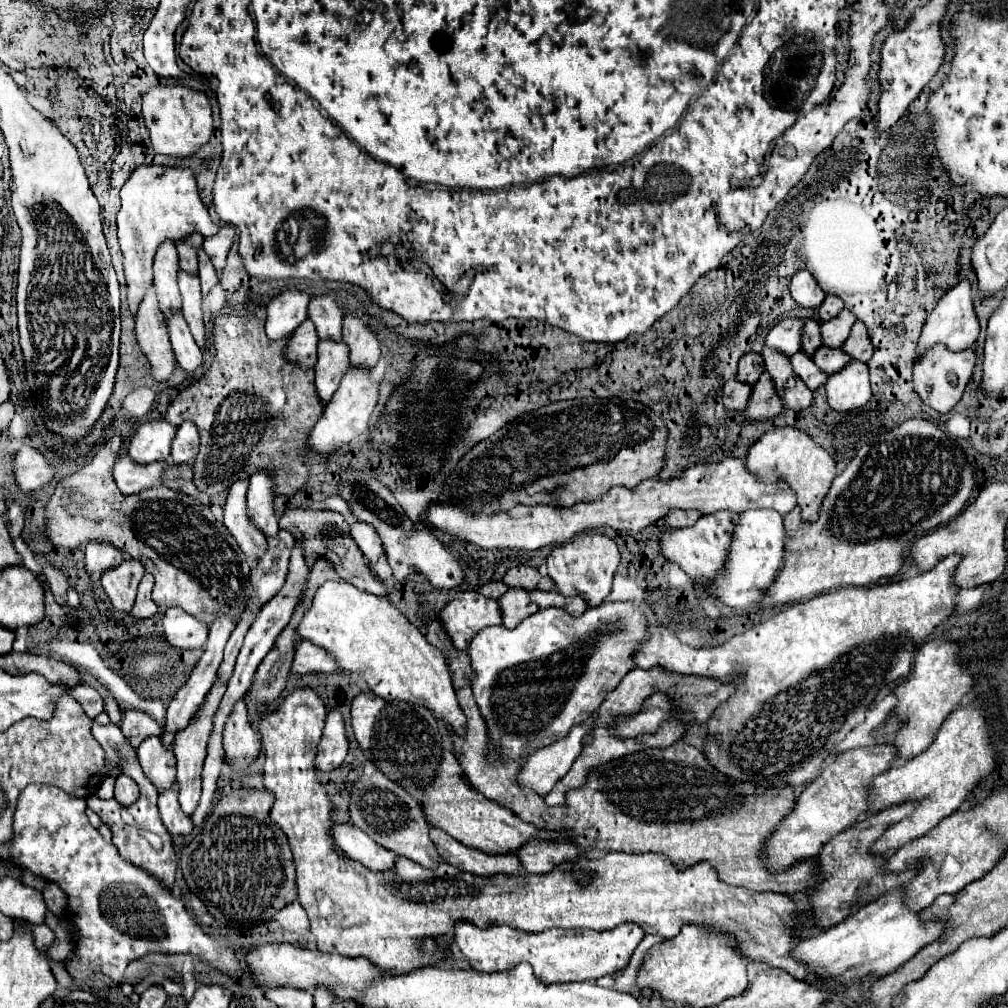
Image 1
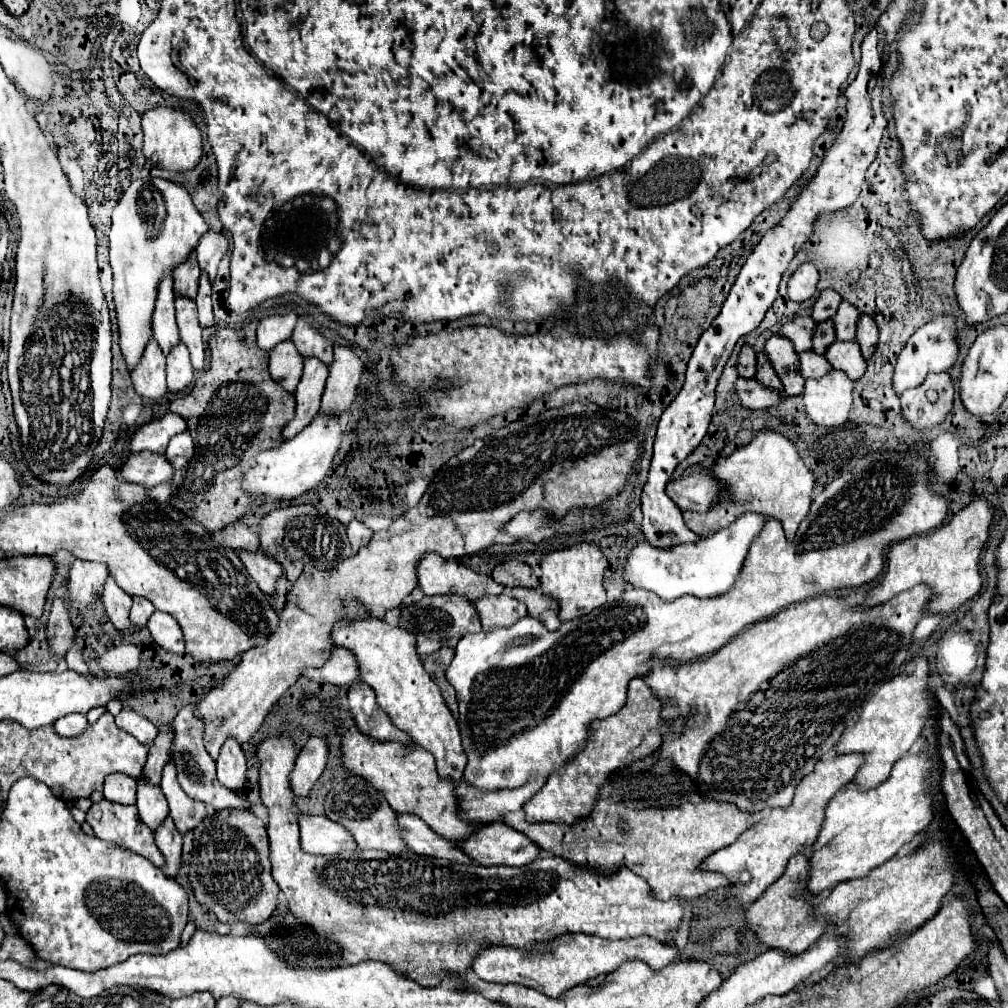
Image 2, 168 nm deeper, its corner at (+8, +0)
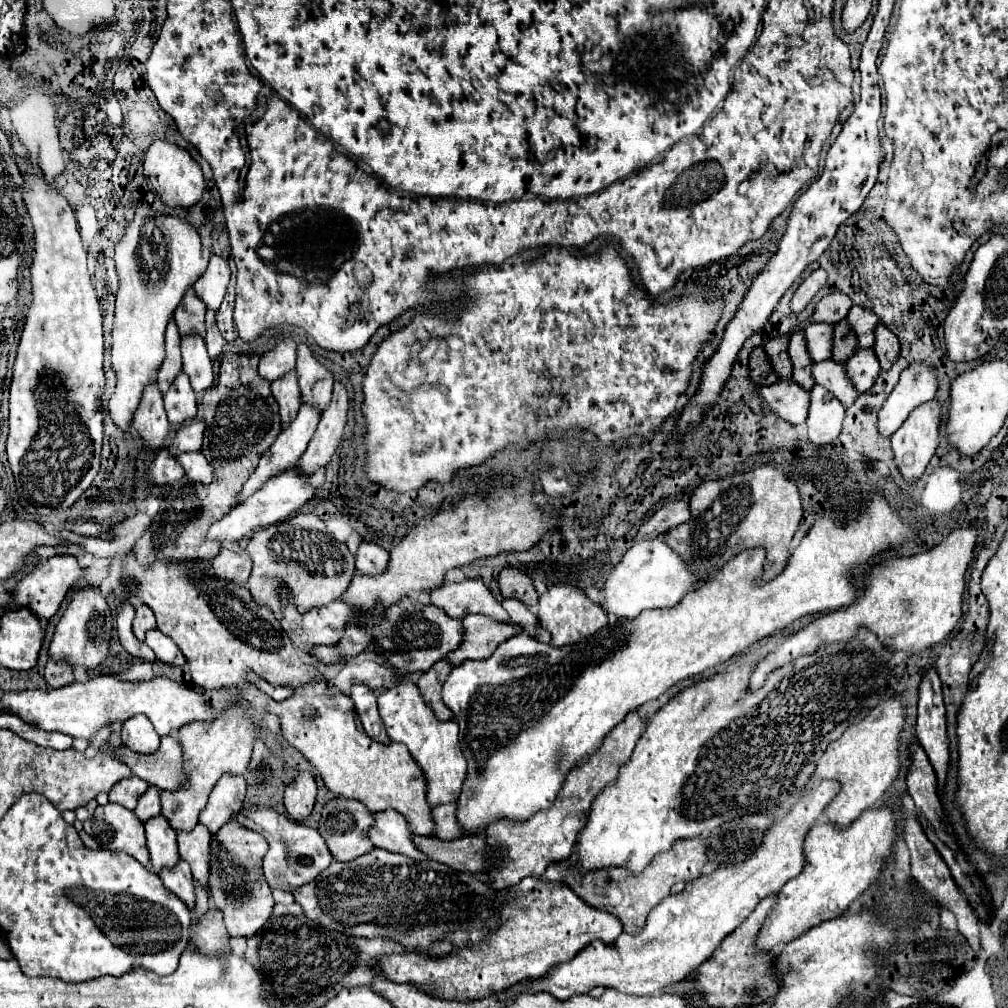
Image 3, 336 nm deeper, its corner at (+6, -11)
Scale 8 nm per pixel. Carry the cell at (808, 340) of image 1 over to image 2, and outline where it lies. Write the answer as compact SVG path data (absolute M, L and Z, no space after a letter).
M823 321L817 325L815 335L813 335L813 351L823 355L825 349L835 341L835 331L833 331L833 321Z

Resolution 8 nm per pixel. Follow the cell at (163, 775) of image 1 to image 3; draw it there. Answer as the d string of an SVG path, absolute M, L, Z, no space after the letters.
M161 814L153 816L151 820L145 822L145 832L147 832L147 848L151 854L151 864L153 864L155 872L159 872L159 868L171 866L171 864L175 864L175 860L179 860L175 830L167 822L167 818L163 818Z

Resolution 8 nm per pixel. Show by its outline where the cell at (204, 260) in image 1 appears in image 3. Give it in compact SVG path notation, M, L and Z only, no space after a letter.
M211 308L207 310L207 314L205 314L205 324L207 324L207 336L205 336L205 344L207 344L207 348L209 348L209 356L213 358L213 360L217 360L223 352L225 352L225 340L223 340L223 336L219 334L219 330L217 330L217 324L215 324L215 312L211 312Z

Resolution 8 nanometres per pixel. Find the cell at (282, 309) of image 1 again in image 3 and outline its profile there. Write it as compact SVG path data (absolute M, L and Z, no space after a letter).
M289 336L281 338L275 348L271 348L269 352L265 352L261 356L259 374L271 382L271 380L283 376L285 372L293 370L295 368L295 358L297 358L295 350L297 350L297 344Z

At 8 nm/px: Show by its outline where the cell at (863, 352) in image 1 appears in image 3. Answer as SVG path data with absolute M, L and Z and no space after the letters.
M879 324L875 328L875 346L873 346L877 358L879 358L879 364L883 370L891 368L891 364L895 362L895 358L899 356L899 340L895 334L889 332L887 326Z

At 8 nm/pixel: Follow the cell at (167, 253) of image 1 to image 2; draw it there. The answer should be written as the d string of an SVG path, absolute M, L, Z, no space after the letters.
M167 275L159 287L157 305L153 311L153 337L159 343L161 351L169 355L169 351L179 345L179 331L175 323L175 295L173 295L173 281Z

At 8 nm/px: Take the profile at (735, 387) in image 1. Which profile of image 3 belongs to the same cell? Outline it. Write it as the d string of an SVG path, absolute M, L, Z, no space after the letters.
M793 380L775 382L759 388L759 396L767 402L771 412L789 424L803 424L809 410L809 392L799 388Z

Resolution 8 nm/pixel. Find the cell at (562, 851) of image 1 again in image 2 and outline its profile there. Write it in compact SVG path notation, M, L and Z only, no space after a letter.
M503 821L483 825L473 837L469 837L469 841L457 841L455 845L483 867L525 867L535 861L539 853L537 845Z

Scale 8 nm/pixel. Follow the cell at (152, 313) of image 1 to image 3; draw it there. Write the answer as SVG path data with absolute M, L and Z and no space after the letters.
M151 382L143 390L139 408L133 416L133 426L139 432L139 436L145 440L145 448L159 450L165 444L169 432L169 420L163 408L163 396L159 392L157 382Z

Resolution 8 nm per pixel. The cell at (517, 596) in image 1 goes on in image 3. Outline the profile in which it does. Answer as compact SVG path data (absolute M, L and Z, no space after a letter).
M483 614L465 616L463 630L467 632L467 640L463 640L463 648L459 648L459 652L451 652L451 656L445 658L453 666L461 664L463 660L469 660L469 658L483 660L483 658L491 656L491 652L501 642L505 642L507 638L521 632L521 628L517 628L515 624L495 622Z

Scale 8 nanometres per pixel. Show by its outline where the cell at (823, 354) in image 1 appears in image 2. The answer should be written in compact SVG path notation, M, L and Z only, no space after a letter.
M835 341L827 353L825 359L835 367L841 369L843 373L847 373L847 377L851 377L851 381L857 381L865 369L867 369L867 361L861 355L861 347L857 345L857 341Z

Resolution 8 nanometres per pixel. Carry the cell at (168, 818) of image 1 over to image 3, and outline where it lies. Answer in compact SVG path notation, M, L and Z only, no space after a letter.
M179 860L171 868L163 868L159 878L163 880L167 890L171 890L175 896L179 896L193 910L193 906L195 906L193 876L191 876L191 868L189 868L189 864L185 860Z

